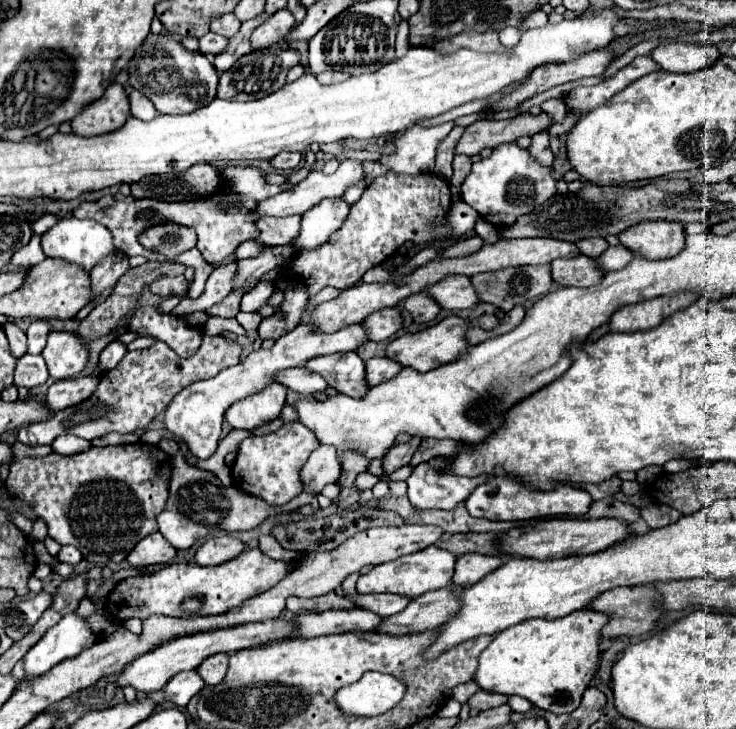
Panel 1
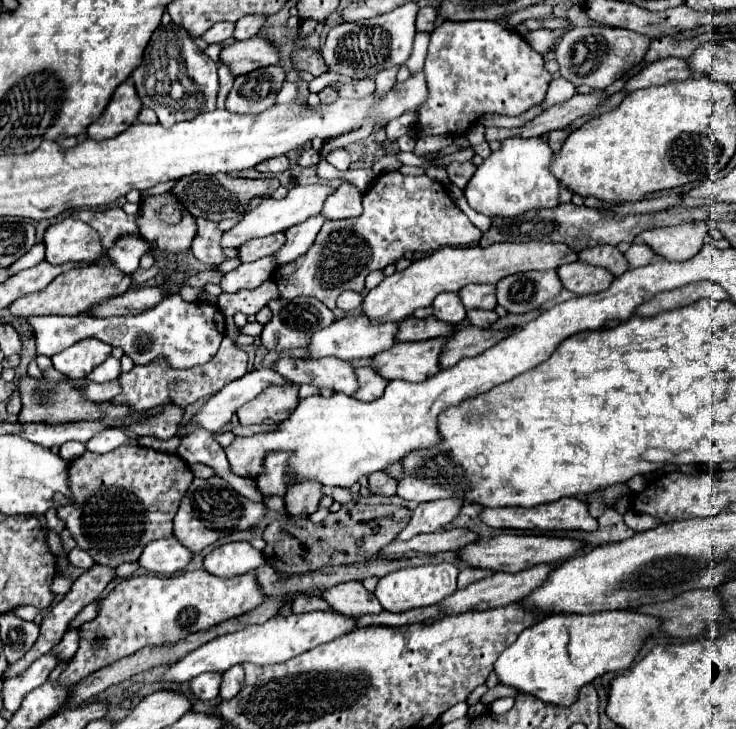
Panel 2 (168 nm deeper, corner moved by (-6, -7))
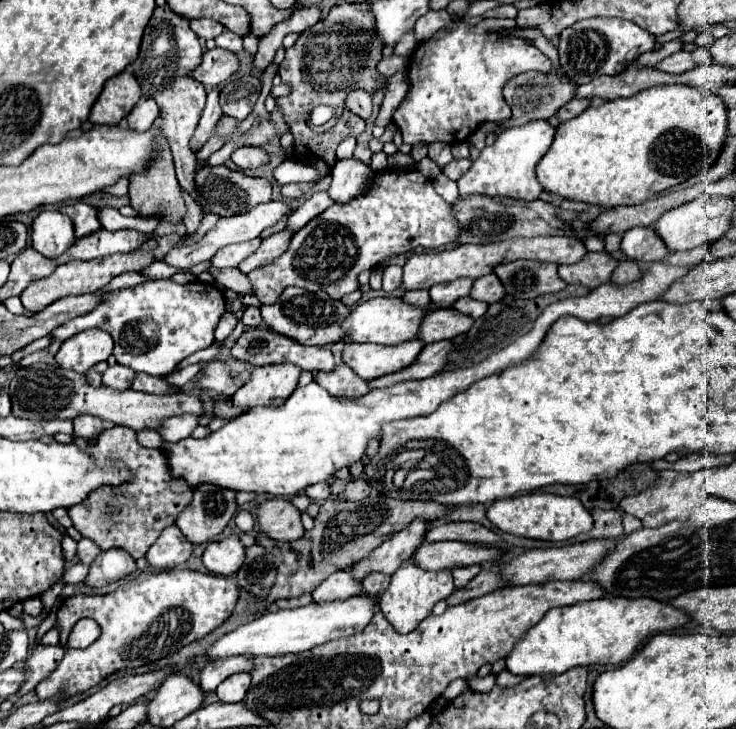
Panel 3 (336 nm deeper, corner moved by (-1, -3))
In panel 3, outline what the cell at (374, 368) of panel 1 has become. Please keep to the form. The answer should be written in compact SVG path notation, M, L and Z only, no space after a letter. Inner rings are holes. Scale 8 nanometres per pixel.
M345 363L337 365L335 371L331 373L319 373L315 379L321 387L325 387L331 395L341 395L341 397L359 397L369 393L369 385L365 379L359 379L351 367Z

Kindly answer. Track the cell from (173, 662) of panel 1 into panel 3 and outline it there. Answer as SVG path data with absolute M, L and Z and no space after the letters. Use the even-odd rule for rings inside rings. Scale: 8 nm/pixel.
M351 597L347 601L333 601L333 603L311 603L307 607L297 609L277 609L269 611L235 631L225 633L219 637L207 651L207 659L231 657L231 655L245 655L245 657L261 657L261 655L285 655L285 653L303 653L313 649L321 643L349 637L361 631L373 617L373 601L369 597Z

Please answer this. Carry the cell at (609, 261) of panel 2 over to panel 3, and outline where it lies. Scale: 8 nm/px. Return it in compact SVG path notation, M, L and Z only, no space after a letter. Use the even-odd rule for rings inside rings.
M619 259L617 267L615 267L613 275L611 275L611 281L619 283L619 285L625 285L625 283L631 283L631 281L635 281L639 277L641 277L641 269L639 269L639 265L635 261Z

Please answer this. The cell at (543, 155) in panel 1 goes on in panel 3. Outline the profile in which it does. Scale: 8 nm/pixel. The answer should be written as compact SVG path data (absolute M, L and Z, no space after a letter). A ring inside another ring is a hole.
M571 99L569 103L565 103L563 107L561 107L561 111L557 111L557 119L559 119L559 123L565 123L565 121L569 121L569 119L573 119L573 117L577 117L579 113L583 113L587 107L589 107L589 99Z

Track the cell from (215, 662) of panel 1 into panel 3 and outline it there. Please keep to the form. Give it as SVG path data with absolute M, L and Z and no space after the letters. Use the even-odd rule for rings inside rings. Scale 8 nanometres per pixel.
M235 673L217 687L217 695L223 703L239 703L243 701L249 685L251 685L251 677L247 673Z

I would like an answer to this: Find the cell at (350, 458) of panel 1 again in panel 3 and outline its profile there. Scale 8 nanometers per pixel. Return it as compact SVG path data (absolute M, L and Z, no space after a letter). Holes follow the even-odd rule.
M317 483L317 485L307 487L305 493L307 493L311 499L315 499L315 501L325 501L325 499L329 499L331 489L329 489L329 483Z

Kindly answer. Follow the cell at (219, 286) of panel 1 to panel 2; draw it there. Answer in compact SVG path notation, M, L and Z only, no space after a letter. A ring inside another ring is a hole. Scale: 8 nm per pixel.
M268 255L264 259L258 259L248 265L244 263L244 265L236 267L234 271L226 273L220 287L224 293L234 293L240 289L256 289L266 279L272 277L274 269L276 269L276 259L274 259L274 255Z

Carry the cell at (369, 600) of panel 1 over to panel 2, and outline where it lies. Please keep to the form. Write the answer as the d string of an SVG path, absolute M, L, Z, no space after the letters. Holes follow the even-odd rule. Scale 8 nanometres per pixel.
M346 581L324 591L324 601L338 613L348 617L360 617L366 613L384 611L380 601L364 589L360 581Z

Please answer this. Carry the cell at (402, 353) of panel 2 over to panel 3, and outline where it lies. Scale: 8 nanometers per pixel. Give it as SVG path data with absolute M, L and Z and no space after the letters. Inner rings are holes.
M421 339L403 341L393 347L385 345L367 345L367 343L345 343L343 361L349 365L359 377L371 381L375 377L383 377L395 371L409 367L423 349Z

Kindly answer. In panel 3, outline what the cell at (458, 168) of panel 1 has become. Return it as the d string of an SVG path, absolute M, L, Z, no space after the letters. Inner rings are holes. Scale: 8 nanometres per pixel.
M453 159L451 163L447 163L443 167L443 175L447 175L453 181L457 181L469 167L471 167L471 159Z

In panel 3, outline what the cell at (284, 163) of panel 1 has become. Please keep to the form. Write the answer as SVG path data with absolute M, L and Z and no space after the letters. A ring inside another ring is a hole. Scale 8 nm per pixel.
M243 147L243 149L235 149L233 155L231 155L231 159L241 169L251 169L251 167L261 167L261 165L269 163L269 153L265 149Z

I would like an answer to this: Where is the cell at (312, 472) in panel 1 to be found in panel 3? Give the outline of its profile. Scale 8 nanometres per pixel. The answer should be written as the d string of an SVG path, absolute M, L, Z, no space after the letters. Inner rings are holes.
M283 497L267 499L257 507L257 521L263 533L271 535L273 539L279 541L295 541L303 535L303 525L301 525L301 511Z

